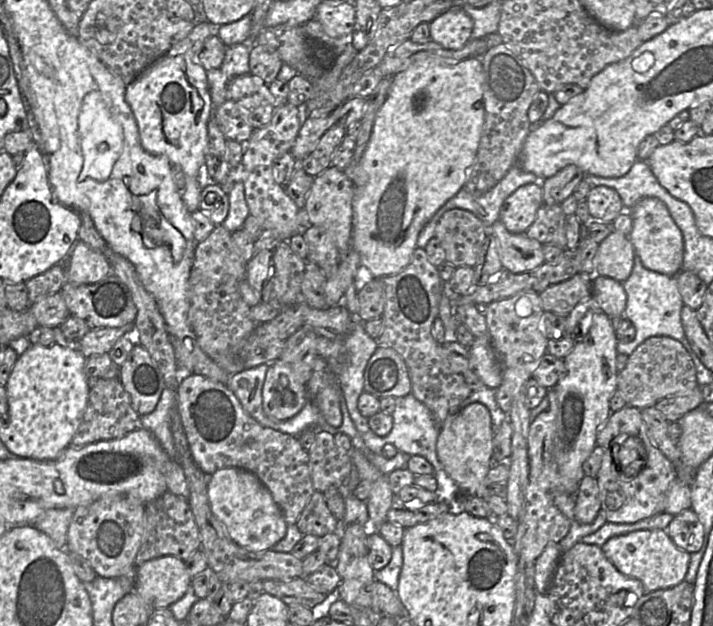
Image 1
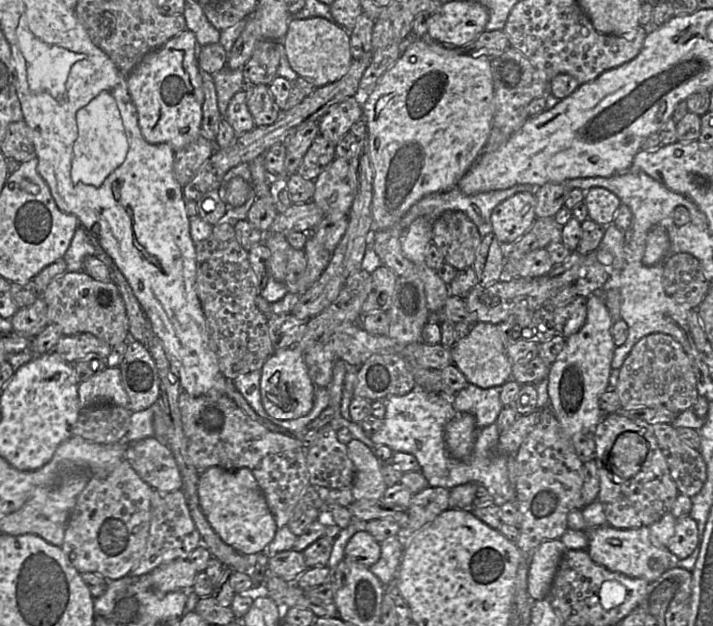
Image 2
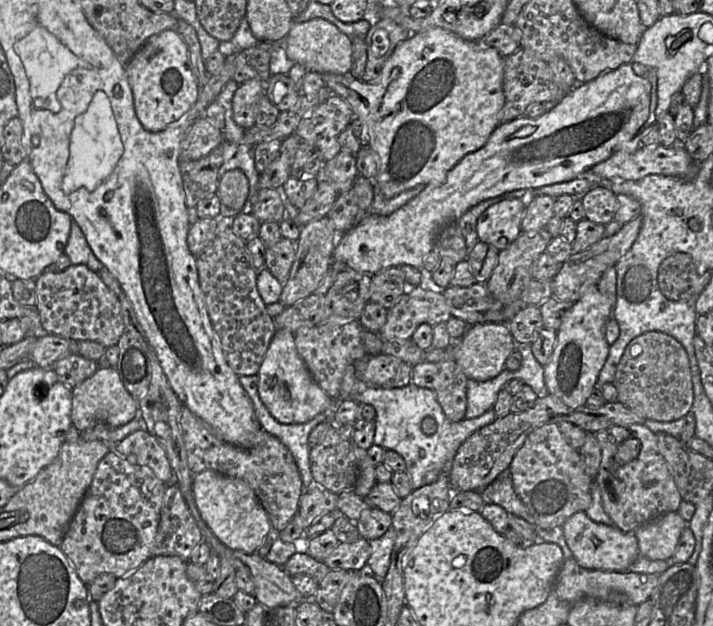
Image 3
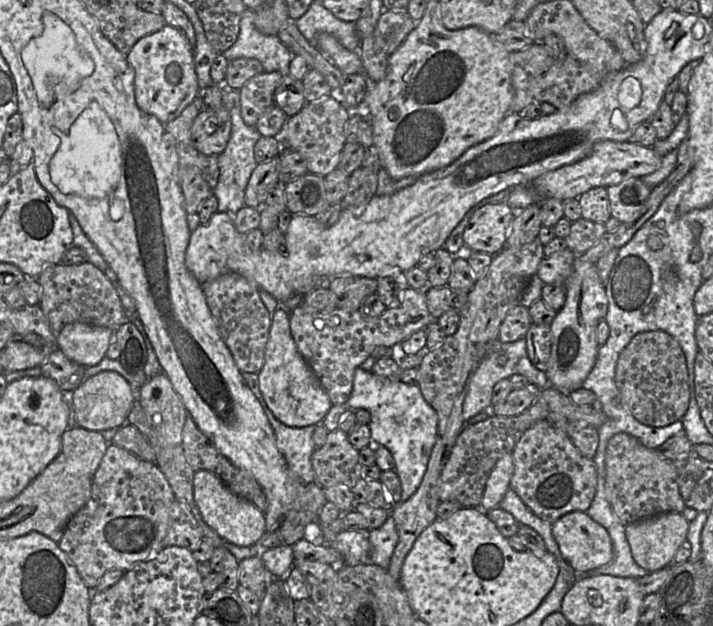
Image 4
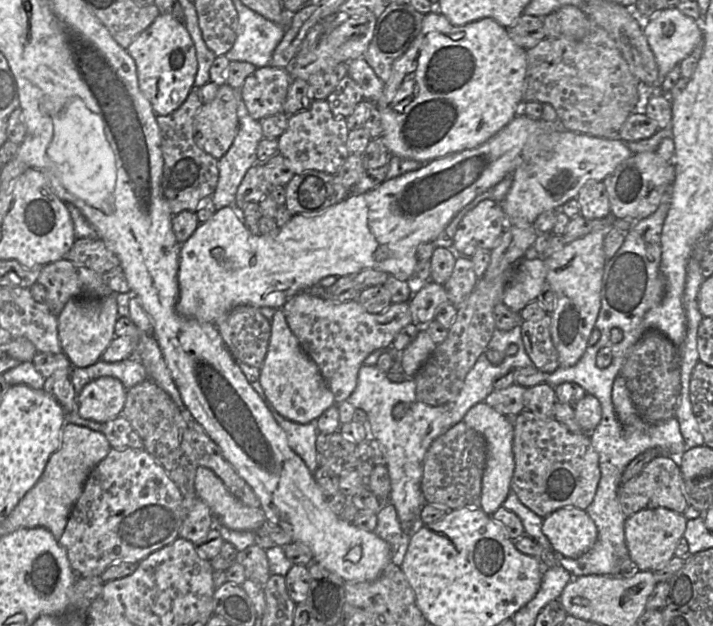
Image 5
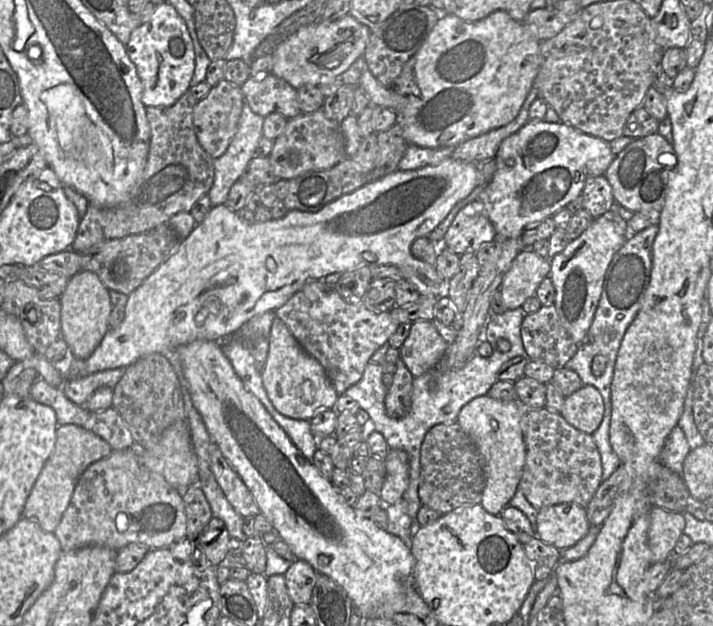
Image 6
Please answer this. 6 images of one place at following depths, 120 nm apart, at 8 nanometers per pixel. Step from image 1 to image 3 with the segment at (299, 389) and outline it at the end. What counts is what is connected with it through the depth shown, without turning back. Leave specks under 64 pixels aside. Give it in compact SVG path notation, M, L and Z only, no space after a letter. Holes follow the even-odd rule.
M276 329L258 376L260 399L273 418L282 424L306 423L321 413L332 412L336 407L336 401L312 377L297 351L294 333L288 329Z

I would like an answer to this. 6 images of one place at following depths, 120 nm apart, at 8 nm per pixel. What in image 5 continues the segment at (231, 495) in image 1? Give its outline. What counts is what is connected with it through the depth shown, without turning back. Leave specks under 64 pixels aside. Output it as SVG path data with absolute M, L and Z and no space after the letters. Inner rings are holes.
M198 466L195 491L210 508L216 522L238 531L254 531L266 517L260 508L250 507L236 498L223 481L209 468Z

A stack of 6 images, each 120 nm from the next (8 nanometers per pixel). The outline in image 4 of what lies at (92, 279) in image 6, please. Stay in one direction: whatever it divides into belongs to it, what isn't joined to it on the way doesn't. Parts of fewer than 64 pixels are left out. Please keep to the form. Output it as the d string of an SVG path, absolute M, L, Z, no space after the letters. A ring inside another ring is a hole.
M82 322L65 325L56 337L56 346L67 358L85 367L98 364L114 339L114 330Z

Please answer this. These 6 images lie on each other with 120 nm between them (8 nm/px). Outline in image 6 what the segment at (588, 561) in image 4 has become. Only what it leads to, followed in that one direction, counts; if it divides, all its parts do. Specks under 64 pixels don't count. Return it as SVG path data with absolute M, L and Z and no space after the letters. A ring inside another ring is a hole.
M562 503L538 510L535 535L560 551L574 546L590 529L586 508L575 503Z

